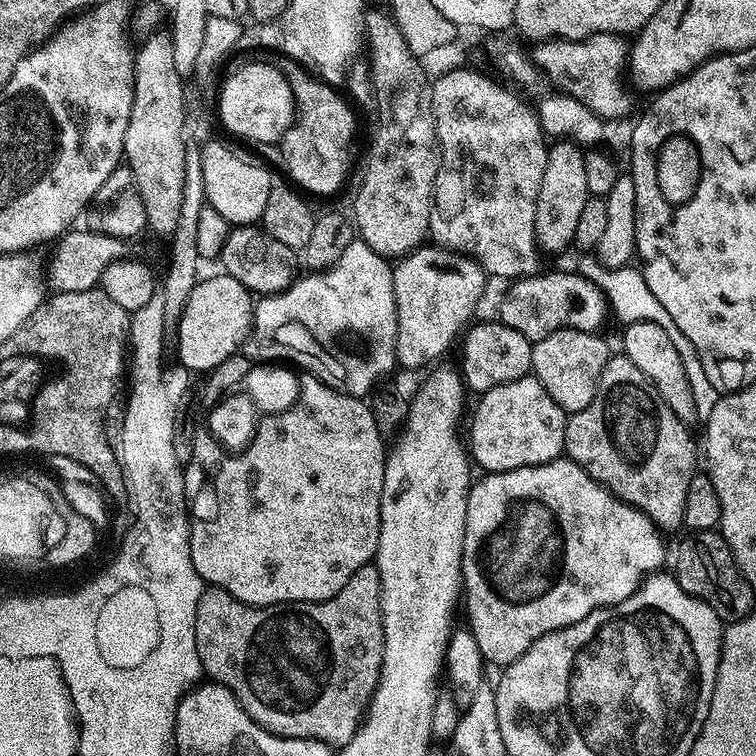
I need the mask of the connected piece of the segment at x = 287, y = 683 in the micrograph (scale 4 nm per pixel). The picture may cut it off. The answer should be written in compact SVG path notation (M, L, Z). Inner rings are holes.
M375 563L362 566L334 598L323 600L317 604L278 604L270 608L254 608L251 604L244 604L236 600L221 588L209 587L198 598L198 610L194 618L194 638L198 646L198 658L203 675L209 681L224 684L242 706L242 710L256 724L261 724L268 732L275 736L284 736L288 740L321 740L323 744L343 746L356 737L360 725L368 711L368 703L376 693L380 681L380 667L384 657L384 623L380 613L380 575Z

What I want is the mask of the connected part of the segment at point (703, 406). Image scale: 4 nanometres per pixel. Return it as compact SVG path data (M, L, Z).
M584 254L581 256L584 257L581 258L580 265L578 265L580 275L591 280L600 289L611 315L613 312L621 320L621 325L630 325L635 320L649 320L662 326L662 330L666 330L670 342L674 342L674 350L678 350L678 358L682 358L682 367L686 369L686 379L690 381L690 390L694 394L696 415L701 421L707 422L716 403L720 401L722 393L716 389L714 382L710 382L706 369L702 367L702 358L698 358L698 350L694 350L694 346L690 346L690 338L686 338L686 334L682 334L682 330L678 330L678 326L674 326L674 318L670 318L670 314L666 314L662 302L658 302L658 298L654 298L654 293L650 291L650 286L646 286L643 271L636 266L606 268L598 262L595 255Z

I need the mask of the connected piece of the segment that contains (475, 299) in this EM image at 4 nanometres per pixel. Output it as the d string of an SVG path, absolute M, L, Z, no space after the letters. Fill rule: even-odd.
M421 246L415 252L408 253L392 269L396 299L396 362L401 369L420 368L438 359L452 343L455 345L461 333L469 327L473 319L471 316L484 296L486 273L477 260L463 252L453 252L451 248L428 247Z

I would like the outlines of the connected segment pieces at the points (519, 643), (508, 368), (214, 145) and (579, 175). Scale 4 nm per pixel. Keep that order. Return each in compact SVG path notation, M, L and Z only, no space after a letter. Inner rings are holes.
M561 458L533 468L519 468L509 472L489 472L481 477L481 480L479 477L468 489L466 530L460 559L460 575L462 577L462 604L468 607L466 624L472 629L474 642L478 642L478 650L482 650L484 659L489 665L510 665L518 658L522 658L522 654L526 654L526 650L530 650L530 646L534 646L543 636L556 632L559 628L570 626L574 622L586 618L586 614L597 612L599 608L611 608L612 605L630 598L649 576L659 573L663 569L660 567L663 566L667 556L669 559L670 552L664 549L663 538L665 539L665 537L654 521L645 512L631 508L623 500L612 495L604 485L594 478L590 478L590 474L586 474L586 470L582 470L582 466L578 466L573 460Z
M499 322L475 324L463 333L462 343L459 345L461 348L458 373L469 393L479 394L486 390L494 390L494 386L514 382L531 373L533 341L518 334L518 330L510 330L510 326Z
M212 138L203 145L202 182L206 186L207 207L218 210L228 225L256 226L263 221L266 198L270 198L274 177L262 165L243 160L234 149Z
M560 138L548 149L546 170L542 174L542 186L538 190L536 211L537 243L548 253L572 248L578 234L578 222L586 207L589 190L586 186L585 149L575 139Z

